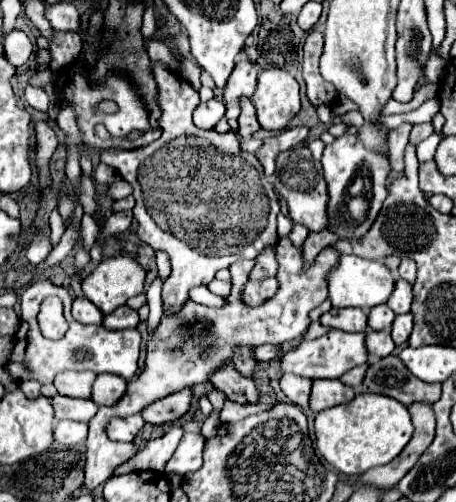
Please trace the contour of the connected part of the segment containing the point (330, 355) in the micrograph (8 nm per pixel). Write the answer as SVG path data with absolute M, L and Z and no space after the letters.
M330 329L328 335L322 335L320 339L302 339L296 347L282 353L278 357L278 361L280 361L282 373L304 375L312 381L316 381L316 379L338 379L346 371L366 363L364 333L346 333L346 331Z

